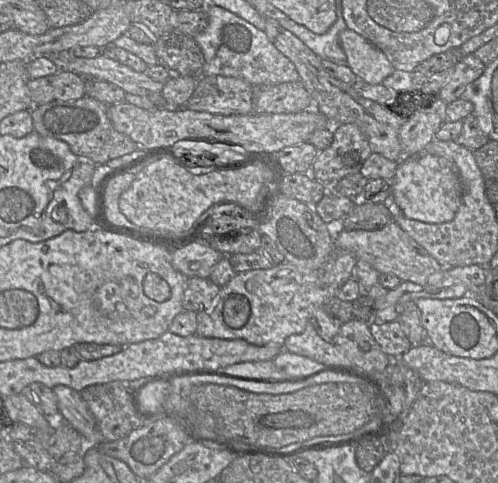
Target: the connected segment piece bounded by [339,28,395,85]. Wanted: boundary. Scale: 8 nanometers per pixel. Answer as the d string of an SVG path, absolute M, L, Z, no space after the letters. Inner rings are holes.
M348 28L340 32L339 44L346 55L346 64L359 80L371 85L377 85L381 84L386 77L395 71L381 50Z

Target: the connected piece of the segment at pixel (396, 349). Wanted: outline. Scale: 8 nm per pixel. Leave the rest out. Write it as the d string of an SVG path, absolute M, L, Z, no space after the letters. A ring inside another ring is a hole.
M397 320L380 325L373 323L369 329L382 351L390 358L400 358L411 348Z

